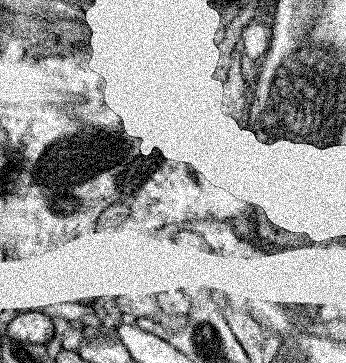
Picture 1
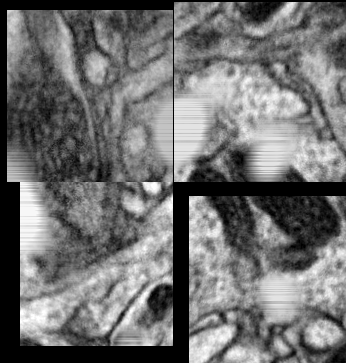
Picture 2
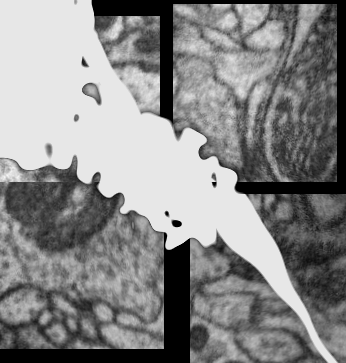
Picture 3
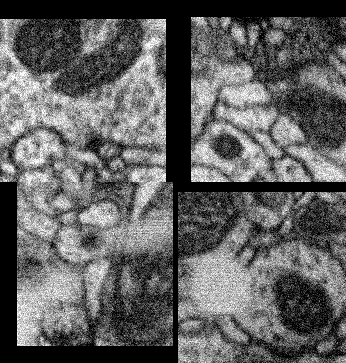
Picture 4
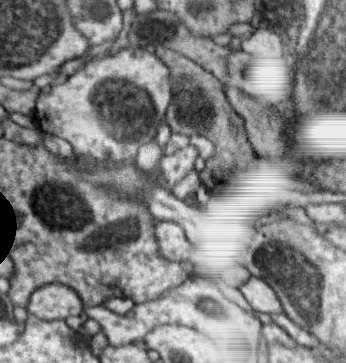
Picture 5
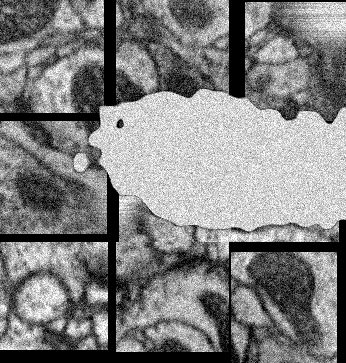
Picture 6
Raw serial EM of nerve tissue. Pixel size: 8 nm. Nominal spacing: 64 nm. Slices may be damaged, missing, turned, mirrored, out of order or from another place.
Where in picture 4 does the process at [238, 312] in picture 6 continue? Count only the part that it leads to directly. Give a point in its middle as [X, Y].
[286, 132]

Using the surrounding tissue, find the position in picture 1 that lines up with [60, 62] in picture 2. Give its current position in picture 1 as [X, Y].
[293, 29]

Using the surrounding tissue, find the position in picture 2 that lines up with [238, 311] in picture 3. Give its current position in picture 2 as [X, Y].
[122, 282]

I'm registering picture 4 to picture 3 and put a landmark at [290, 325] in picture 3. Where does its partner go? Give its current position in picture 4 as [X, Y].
[300, 151]

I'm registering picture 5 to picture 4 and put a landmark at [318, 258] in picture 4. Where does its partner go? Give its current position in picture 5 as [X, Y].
[148, 66]

